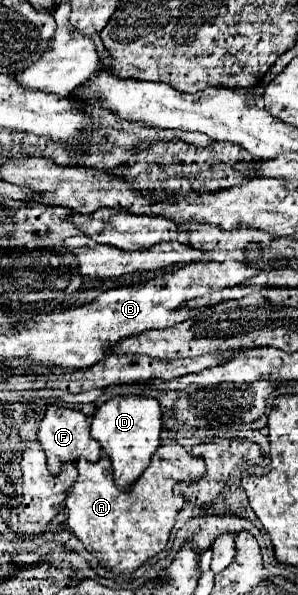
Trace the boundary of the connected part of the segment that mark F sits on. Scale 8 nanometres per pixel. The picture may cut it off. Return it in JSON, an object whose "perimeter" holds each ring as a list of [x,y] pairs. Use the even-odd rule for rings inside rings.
{"perimeter":[[[49,404],[45,410],[45,416],[39,424],[39,442],[43,446],[43,452],[47,454],[47,466],[51,472],[59,472],[61,470],[61,462],[73,462],[81,456],[85,456],[87,460],[99,460],[101,458],[101,448],[95,442],[95,438],[91,438],[89,434],[89,418],[73,408],[65,408],[59,404]]]}

